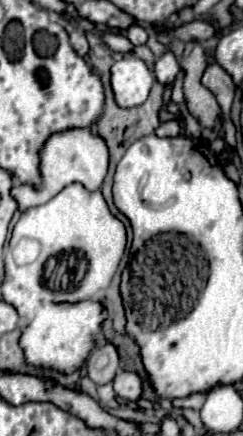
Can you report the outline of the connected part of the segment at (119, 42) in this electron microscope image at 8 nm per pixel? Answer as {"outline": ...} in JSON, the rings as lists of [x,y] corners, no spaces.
{"outline":[[[101,34],[103,40],[107,42],[107,46],[115,52],[121,52],[121,54],[129,54],[135,50],[135,46],[123,36],[123,34]]]}

